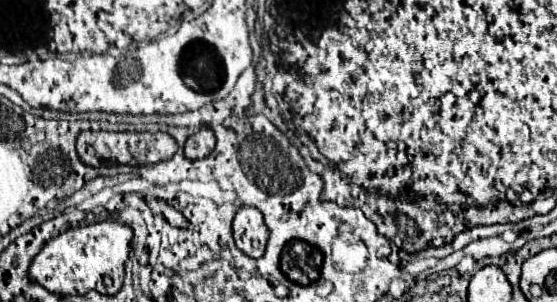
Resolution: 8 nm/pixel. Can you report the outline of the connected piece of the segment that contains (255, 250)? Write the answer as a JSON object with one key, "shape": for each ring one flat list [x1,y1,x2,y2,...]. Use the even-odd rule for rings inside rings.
{"shape":[[240,207,232,223,232,235,234,235,236,247,248,257,260,259,264,255,266,243,268,243,268,229,258,209]]}

